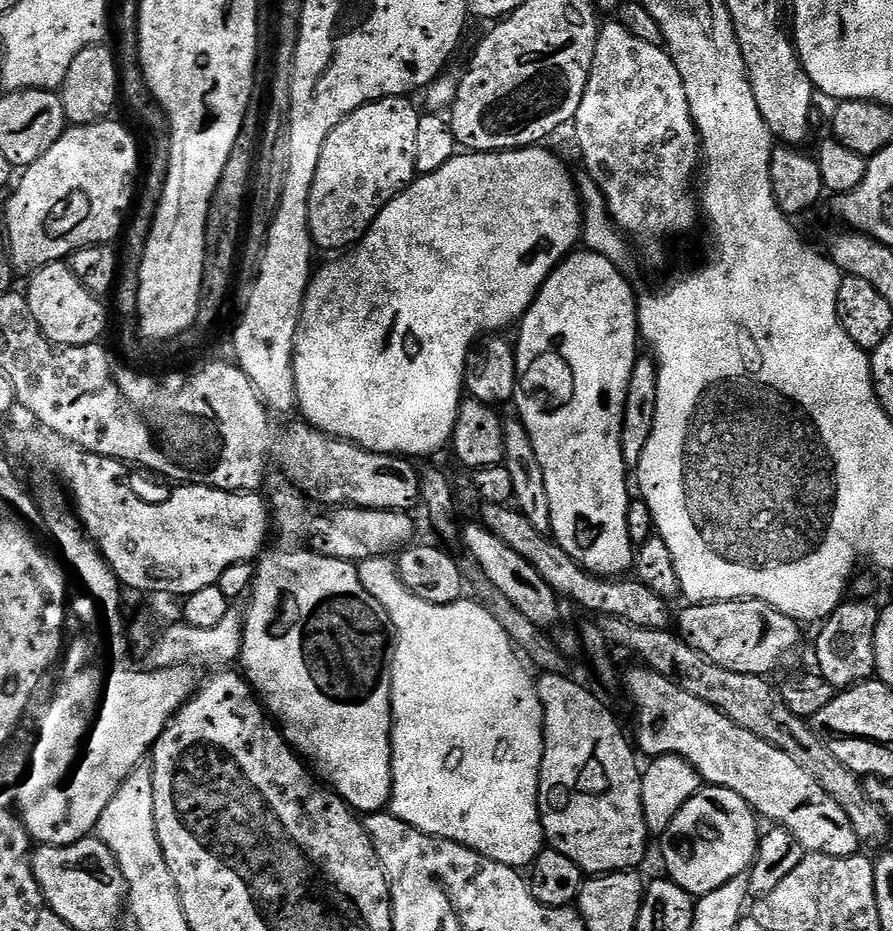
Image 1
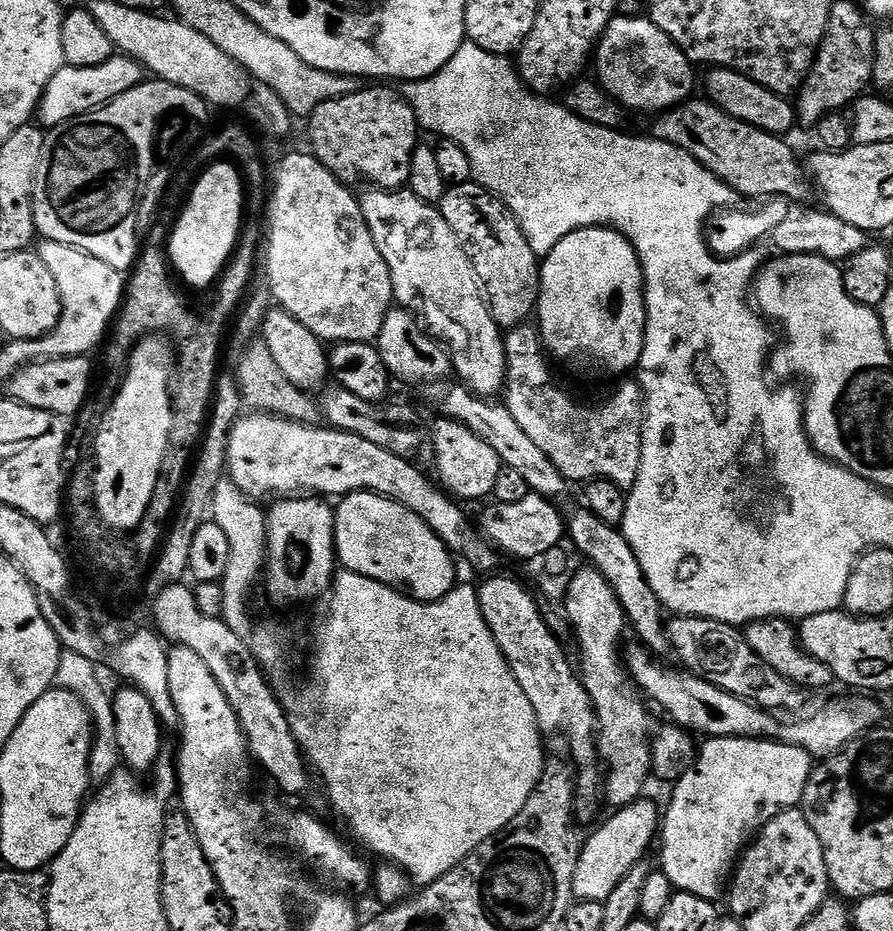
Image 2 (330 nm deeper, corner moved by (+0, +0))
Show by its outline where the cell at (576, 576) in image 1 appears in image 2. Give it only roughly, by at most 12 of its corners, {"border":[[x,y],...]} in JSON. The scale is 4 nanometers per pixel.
{"border":[[673,615],[671,651],[692,675],[773,714],[793,685],[737,625]]}

